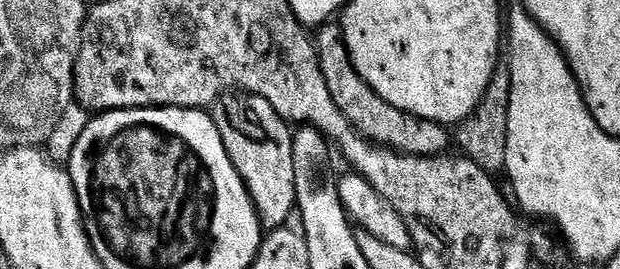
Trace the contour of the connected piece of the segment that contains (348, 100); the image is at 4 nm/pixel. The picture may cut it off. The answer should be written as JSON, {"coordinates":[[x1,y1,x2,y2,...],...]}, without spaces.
{"coordinates":[[331,20,326,25,317,27,312,41,318,55,318,67,324,76,324,84,328,84,328,92,336,108,344,112,348,124,352,124,352,128,356,128,361,137,379,146,397,150,399,154,411,154,421,158,438,156,445,151,442,150,446,146,445,125,429,122,388,104,388,100,379,96,360,76,360,72,356,72,346,47,344,32,337,21]]}

